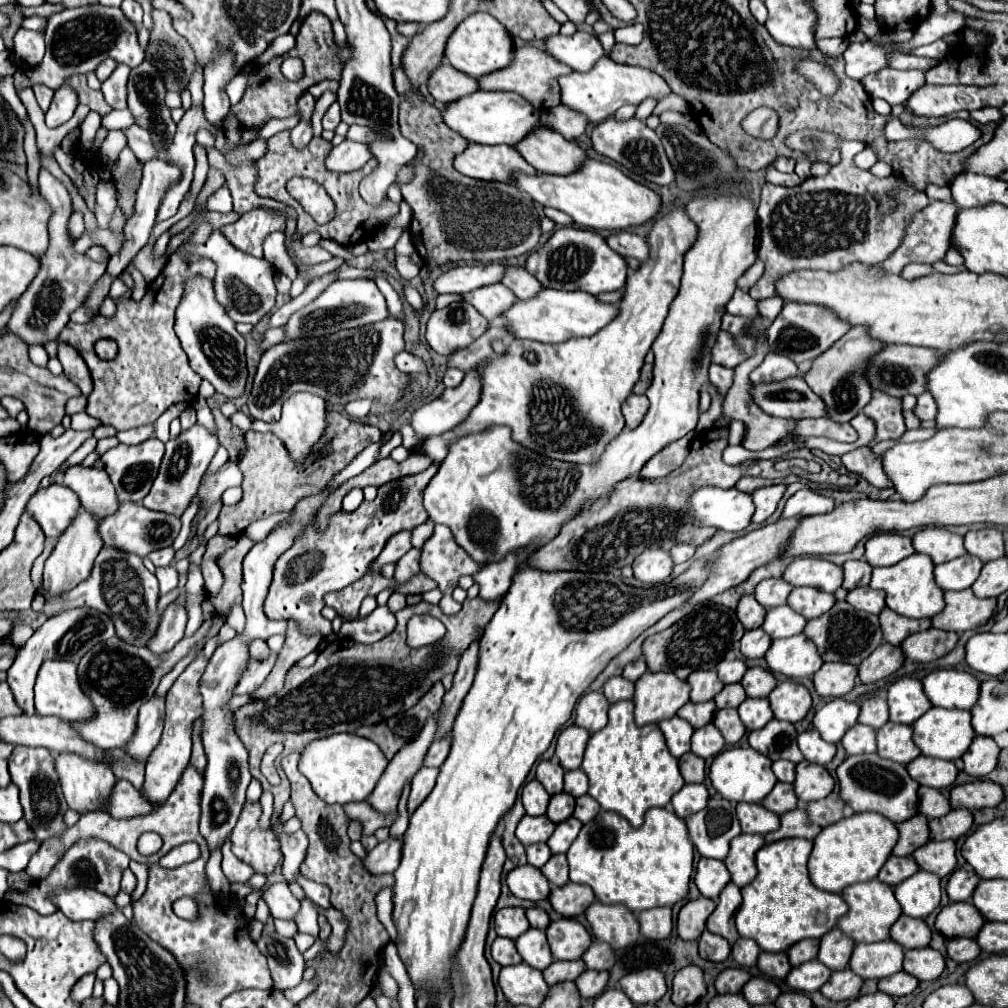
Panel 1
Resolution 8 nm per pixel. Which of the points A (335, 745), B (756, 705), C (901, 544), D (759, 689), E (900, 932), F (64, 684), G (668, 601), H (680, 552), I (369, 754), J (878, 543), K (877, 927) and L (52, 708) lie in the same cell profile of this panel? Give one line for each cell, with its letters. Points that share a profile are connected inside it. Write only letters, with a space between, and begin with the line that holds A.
A I
B
C J
D
E
F L
G
H
K

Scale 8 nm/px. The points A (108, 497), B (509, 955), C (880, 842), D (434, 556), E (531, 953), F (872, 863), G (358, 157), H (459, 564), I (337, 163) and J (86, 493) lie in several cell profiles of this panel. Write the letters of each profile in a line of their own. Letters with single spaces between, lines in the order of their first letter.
A J
B
C F
D H
E
G I

